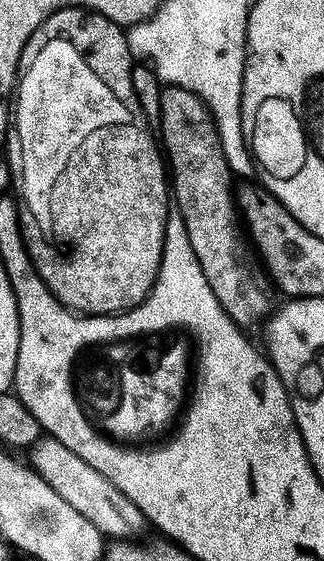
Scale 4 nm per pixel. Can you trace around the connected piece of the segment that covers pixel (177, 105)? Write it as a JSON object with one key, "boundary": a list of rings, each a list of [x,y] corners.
{"boundary":[[[165,86],[161,90],[159,114],[155,120],[161,123],[159,144],[167,161],[171,200],[176,215],[183,226],[187,226],[191,250],[195,250],[195,258],[199,258],[199,266],[203,266],[203,278],[207,278],[211,294],[215,294],[226,314],[242,329],[249,330],[252,324],[260,325],[274,307],[273,296],[269,293],[271,281],[237,211],[235,177],[223,154],[209,107],[191,90]]]}

